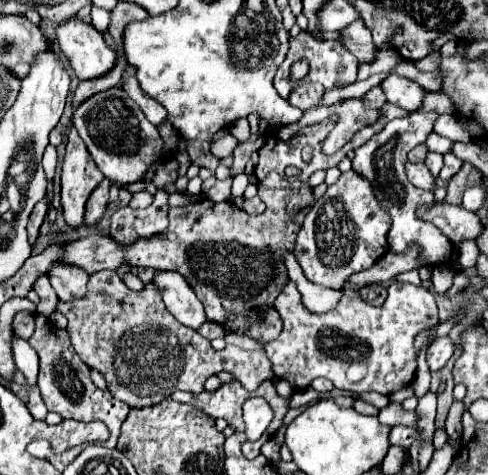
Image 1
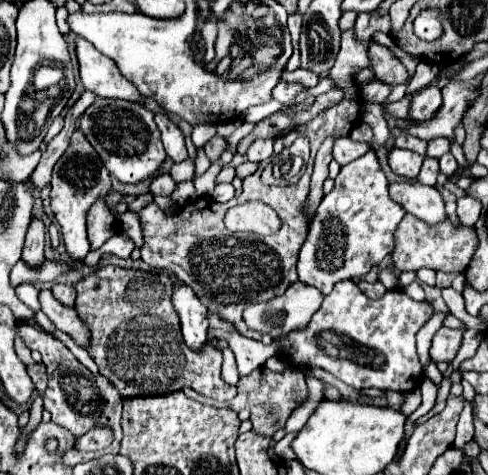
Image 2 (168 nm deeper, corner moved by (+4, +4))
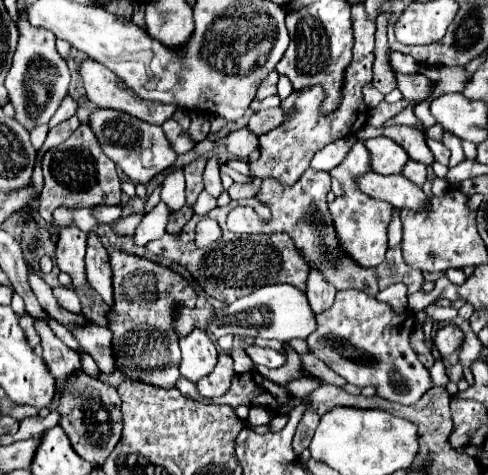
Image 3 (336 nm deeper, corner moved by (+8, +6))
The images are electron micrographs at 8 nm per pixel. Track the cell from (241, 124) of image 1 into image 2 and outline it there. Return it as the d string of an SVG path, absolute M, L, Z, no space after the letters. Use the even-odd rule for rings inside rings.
M212 136L212 138L206 142L206 146L204 146L204 152L206 152L206 156L210 158L210 162L218 160L224 150L226 150L226 140L220 138L220 136Z

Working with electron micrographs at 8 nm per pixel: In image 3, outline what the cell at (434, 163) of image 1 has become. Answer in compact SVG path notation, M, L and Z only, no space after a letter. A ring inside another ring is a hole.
M410 160L410 162L406 164L406 168L404 168L402 174L404 174L408 180L412 180L414 184L418 184L418 186L424 186L424 182L426 182L426 166L420 164L420 162L416 162L416 160Z

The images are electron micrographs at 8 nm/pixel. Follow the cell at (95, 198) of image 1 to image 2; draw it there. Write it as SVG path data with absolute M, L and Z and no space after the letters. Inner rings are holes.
M98 200L88 212L88 240L90 248L98 250L116 232L116 218L108 212L104 200Z

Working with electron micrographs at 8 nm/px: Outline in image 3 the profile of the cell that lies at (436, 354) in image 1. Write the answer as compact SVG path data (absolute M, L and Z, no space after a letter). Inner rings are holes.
M452 322L446 324L444 328L436 330L436 334L434 334L434 346L442 358L448 358L462 344L464 344L464 332Z

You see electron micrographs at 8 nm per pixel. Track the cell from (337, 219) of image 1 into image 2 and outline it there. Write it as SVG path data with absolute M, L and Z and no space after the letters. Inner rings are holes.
M372 150L342 166L334 180L334 190L320 202L308 238L300 250L300 282L314 286L328 296L336 282L362 278L392 252L394 232L404 214L404 208L388 196L388 178Z

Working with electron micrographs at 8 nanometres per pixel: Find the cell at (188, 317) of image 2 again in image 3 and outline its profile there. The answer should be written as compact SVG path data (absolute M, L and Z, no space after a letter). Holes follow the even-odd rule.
M194 328L190 334L180 338L180 350L182 350L180 374L190 382L200 380L216 366L218 358L216 346L200 328Z

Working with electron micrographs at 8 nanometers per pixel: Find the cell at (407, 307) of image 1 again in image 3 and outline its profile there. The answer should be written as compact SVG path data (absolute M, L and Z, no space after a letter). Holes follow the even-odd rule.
M342 290L328 312L316 316L316 330L306 338L310 354L328 364L346 382L364 388L376 386L378 396L400 402L414 404L424 392L432 388L430 374L418 360L410 346L410 336L416 318L412 310L396 312L390 304L380 302L366 292Z

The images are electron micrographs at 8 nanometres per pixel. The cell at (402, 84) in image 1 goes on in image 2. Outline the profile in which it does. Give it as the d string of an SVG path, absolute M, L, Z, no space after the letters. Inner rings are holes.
M428 86L422 92L412 96L412 110L410 110L410 118L414 120L428 120L436 116L436 110L440 110L440 102L442 102L442 94L440 88L436 86Z

